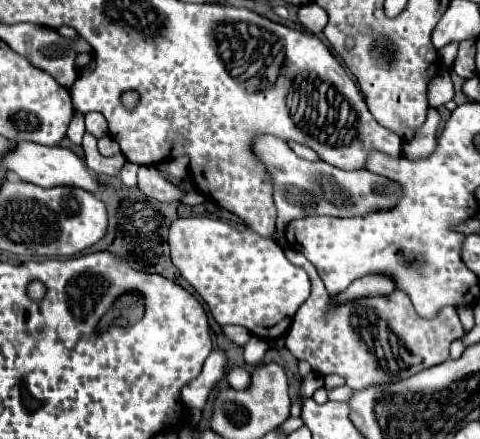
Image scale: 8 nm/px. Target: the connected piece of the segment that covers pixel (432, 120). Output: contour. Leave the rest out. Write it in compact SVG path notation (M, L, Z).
M428 109L427 118L418 129L416 137L412 141L404 141L404 155L406 159L414 161L414 159L424 159L428 157L430 153L436 151L437 146L437 133L440 129L440 123L442 123L442 117L438 113L438 109Z

